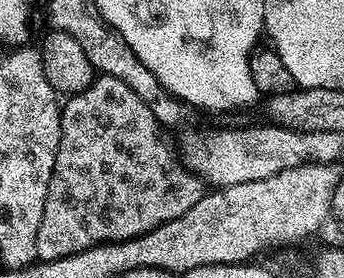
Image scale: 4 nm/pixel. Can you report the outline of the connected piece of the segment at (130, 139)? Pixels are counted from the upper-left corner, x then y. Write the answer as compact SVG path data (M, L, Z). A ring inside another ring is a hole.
M98 74L87 89L78 95L70 95L64 100L61 109L61 136L59 137L59 149L55 157L55 165L51 173L51 181L47 189L47 201L43 205L43 221L39 221L39 233L35 237L35 249L37 250L37 259L44 261L46 259L62 259L68 255L74 255L80 251L86 251L89 247L95 247L99 243L118 243L131 237L139 237L191 209L195 201L199 201L207 190L206 184L180 158L173 156L173 151L167 144L161 140L163 128L161 122L155 117L155 113L123 81L119 81L110 75Z

